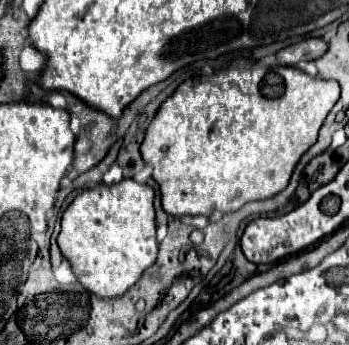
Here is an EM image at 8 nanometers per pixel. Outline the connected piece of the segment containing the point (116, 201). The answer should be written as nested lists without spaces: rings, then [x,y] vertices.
[[[123,179],[115,185],[97,185],[79,193],[73,203],[65,209],[61,217],[61,233],[57,237],[59,251],[63,259],[69,261],[79,283],[93,295],[103,299],[113,299],[123,295],[133,287],[145,269],[149,269],[157,259],[157,241],[155,241],[155,209],[153,209],[155,191],[149,185],[141,185],[133,179]]]

